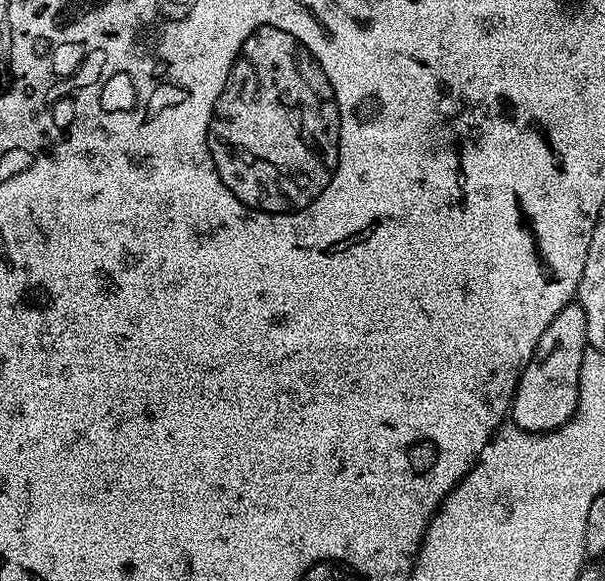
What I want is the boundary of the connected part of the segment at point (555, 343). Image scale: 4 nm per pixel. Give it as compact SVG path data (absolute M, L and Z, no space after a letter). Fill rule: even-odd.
M571 303L551 319L533 358L521 372L517 392L513 395L511 421L528 433L551 433L573 418L579 399L579 367L589 345L587 315L580 303Z

